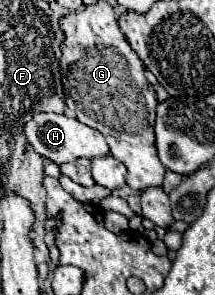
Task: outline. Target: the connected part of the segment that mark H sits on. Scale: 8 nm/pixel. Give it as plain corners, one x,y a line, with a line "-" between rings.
36,113
34,119
24,125
24,135
38,155
54,161
56,165
70,163
78,157
92,159
98,155
108,155
108,145
106,145
106,139
102,137
102,133
80,123
74,117
66,117
66,115
58,115
58,113

